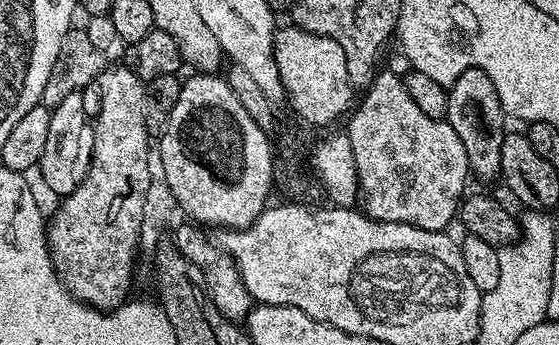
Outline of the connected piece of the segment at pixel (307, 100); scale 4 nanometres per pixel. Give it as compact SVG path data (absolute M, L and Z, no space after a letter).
M291 24L281 25L277 29L274 40L274 60L278 64L278 76L284 85L287 105L292 105L296 112L295 117L299 121L326 128L335 118L342 117L341 119L343 119L349 113L350 107L353 105L354 88L350 84L350 76L346 72L346 52L342 48L342 44L338 44L338 40L299 30L298 27Z

